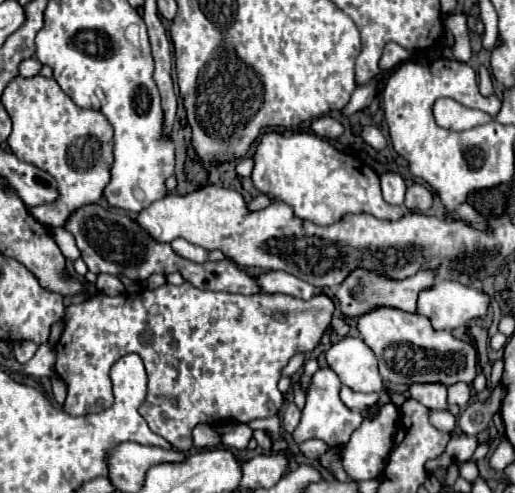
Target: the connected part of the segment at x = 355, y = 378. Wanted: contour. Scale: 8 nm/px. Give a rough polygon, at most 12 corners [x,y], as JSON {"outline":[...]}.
{"outline":[[361,338],[327,350],[327,364],[355,392],[381,392],[377,358]]}

